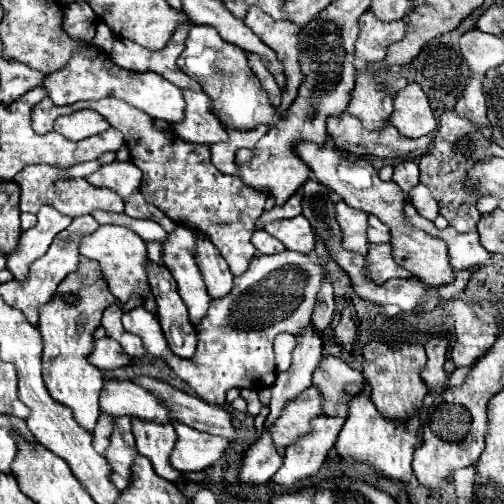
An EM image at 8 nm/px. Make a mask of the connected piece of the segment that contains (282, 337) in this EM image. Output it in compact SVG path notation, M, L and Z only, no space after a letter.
M288 333L279 334L274 340L274 352L276 360L276 370L285 372L290 368L292 351L295 348L296 339Z

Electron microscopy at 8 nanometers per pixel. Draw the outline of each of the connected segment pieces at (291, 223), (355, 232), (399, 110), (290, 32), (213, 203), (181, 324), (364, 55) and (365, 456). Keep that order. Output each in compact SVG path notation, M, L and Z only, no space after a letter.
M304 216L270 222L266 224L264 230L272 234L274 238L278 238L286 246L286 250L296 250L302 254L310 254L314 250L316 238L314 238L310 222Z
M346 202L336 204L336 218L342 228L342 242L346 250L358 252L358 254L368 254L368 214L350 208Z
M412 82L394 96L394 112L388 120L402 136L420 138L436 128L432 108L422 88Z
M258 6L248 8L244 24L248 24L252 28L252 32L262 42L272 46L272 50L284 62L288 88L284 90L282 104L278 108L278 112L284 114L290 108L290 104L294 102L294 98L298 94L298 86L304 82L304 74L302 74L300 62L298 62L298 56L300 56L300 46L298 44L300 44L302 26L290 24L290 22L278 22L272 16L264 14Z
M113 97L94 102L76 102L68 106L46 106L46 102L38 102L32 110L32 128L36 134L46 134L52 130L52 122L58 116L72 114L84 108L96 110L126 136L126 146L130 150L132 162L144 172L144 182L140 186L144 198L158 206L166 216L170 216L178 224L208 234L210 242L228 262L232 276L244 274L250 260L256 256L256 248L252 246L250 238L256 230L254 222L264 212L268 196L244 186L240 178L230 178L222 174L218 168L214 168L206 144L192 144L178 136L170 136L172 132L156 130L152 126L152 118L146 118L144 112L130 108L124 101Z
M148 262L148 282L158 304L158 320L170 350L180 358L192 358L196 352L196 330L188 320L172 274L164 266Z
M364 12L360 18L360 34L356 40L356 58L370 62L382 62L390 44L404 38L408 26L404 20L382 22L372 12Z
M360 396L350 402L348 418L342 426L342 432L336 438L334 448L338 450L342 460L354 460L364 462L370 468L378 470L380 476L392 480L392 482L404 482L408 484L412 480L412 456L416 448L422 444L420 436L420 422L412 420L408 424L396 424L390 420L384 420L372 400L368 396Z

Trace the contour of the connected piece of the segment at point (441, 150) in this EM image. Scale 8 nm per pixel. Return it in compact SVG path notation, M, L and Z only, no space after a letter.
M446 110L440 116L440 126L432 146L434 148L418 160L420 182L426 184L430 192L434 194L434 198L440 202L440 216L444 216L452 228L456 228L458 232L476 230L476 224L480 220L476 202L480 194L472 194L472 190L464 190L464 178L468 176L468 170L472 170L476 162L482 162L484 158L494 156L490 136L486 134L486 130L476 126L474 122L460 118L454 110Z

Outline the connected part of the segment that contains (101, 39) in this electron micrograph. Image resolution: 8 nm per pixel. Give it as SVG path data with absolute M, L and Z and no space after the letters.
M100 22L98 28L96 28L96 36L92 38L90 44L108 54L108 52L112 50L112 44L114 44L114 34L112 34L112 30L110 30L104 22Z

